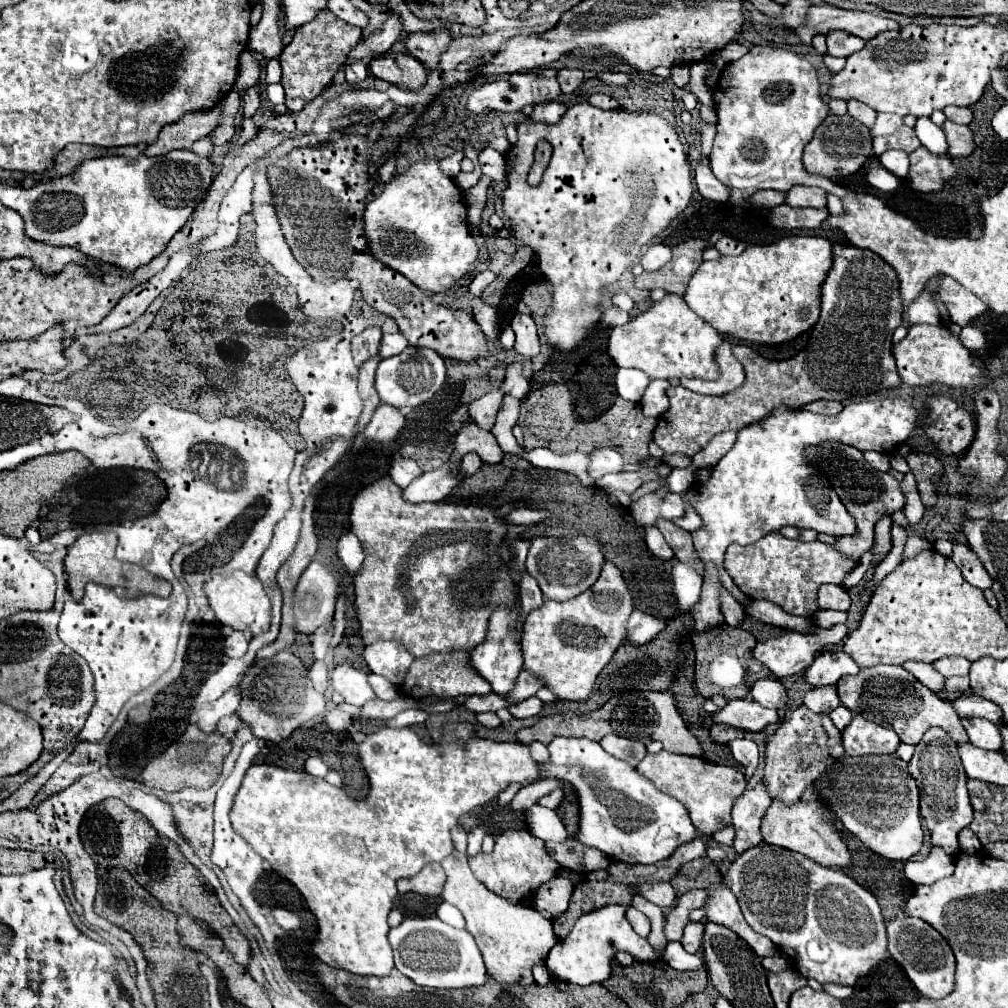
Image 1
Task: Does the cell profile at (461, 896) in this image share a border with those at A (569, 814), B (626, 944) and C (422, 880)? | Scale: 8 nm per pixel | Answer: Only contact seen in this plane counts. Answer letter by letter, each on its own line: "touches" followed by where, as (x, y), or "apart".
A: apart
B: touches (550, 950)
C: touches (445, 877)

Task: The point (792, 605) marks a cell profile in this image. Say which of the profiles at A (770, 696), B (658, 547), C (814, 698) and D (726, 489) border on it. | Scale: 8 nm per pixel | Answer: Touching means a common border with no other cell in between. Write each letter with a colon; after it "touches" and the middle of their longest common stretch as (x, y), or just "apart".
A: apart
B: apart
C: apart
D: touches (745, 544)

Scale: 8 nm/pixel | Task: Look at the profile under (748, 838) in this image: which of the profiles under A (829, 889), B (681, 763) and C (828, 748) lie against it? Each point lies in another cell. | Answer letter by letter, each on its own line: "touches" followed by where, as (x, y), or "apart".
A: touches (750, 848)
B: touches (733, 805)
C: touches (767, 790)

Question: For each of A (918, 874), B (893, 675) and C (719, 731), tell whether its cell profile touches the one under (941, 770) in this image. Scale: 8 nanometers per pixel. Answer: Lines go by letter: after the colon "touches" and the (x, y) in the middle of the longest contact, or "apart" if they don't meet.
A: touches (943, 851)
B: touches (943, 730)
C: apart

